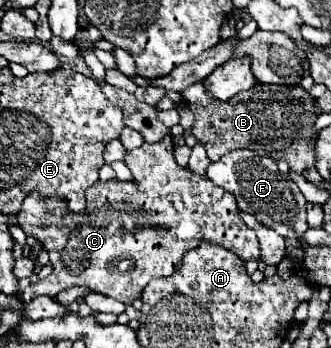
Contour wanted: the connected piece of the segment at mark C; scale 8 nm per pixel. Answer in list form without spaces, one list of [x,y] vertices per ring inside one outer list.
[[[170,136],[156,144],[144,142],[140,148],[128,152],[124,156],[124,162],[132,172],[132,180],[120,182],[118,178],[114,178],[110,182],[96,182],[86,192],[86,208],[78,214],[70,214],[62,198],[42,198],[42,194],[28,194],[24,198],[22,210],[16,214],[16,224],[26,232],[26,236],[42,242],[42,246],[50,254],[50,264],[54,268],[48,278],[30,284],[26,290],[36,296],[54,298],[66,288],[86,286],[90,292],[98,292],[124,304],[132,304],[132,300],[142,296],[142,290],[150,280],[174,274],[184,254],[196,248],[200,242],[222,244],[244,262],[248,262],[250,258],[258,260],[260,246],[256,232],[240,220],[236,198],[230,192],[214,186],[210,178],[196,176],[180,168],[174,160],[174,144]]]

